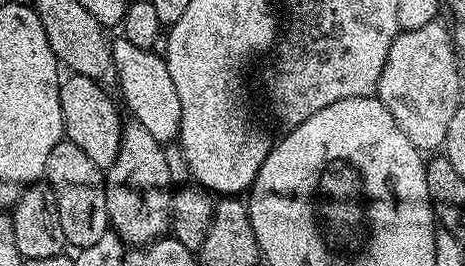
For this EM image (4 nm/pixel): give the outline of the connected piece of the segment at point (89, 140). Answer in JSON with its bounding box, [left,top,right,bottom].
[60,73,124,172]

